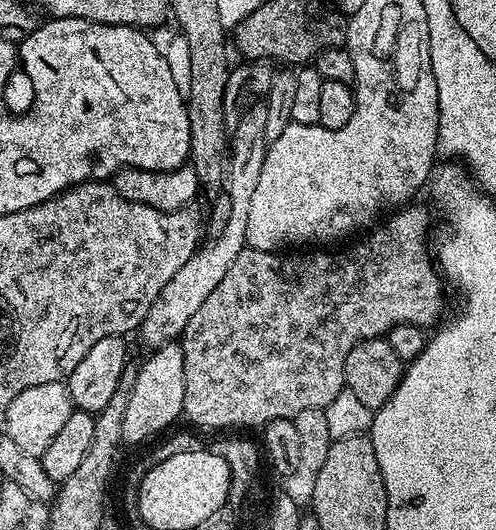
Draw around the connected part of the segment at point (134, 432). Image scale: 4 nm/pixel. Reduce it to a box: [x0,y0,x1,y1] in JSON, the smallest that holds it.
[122,342,184,445]

